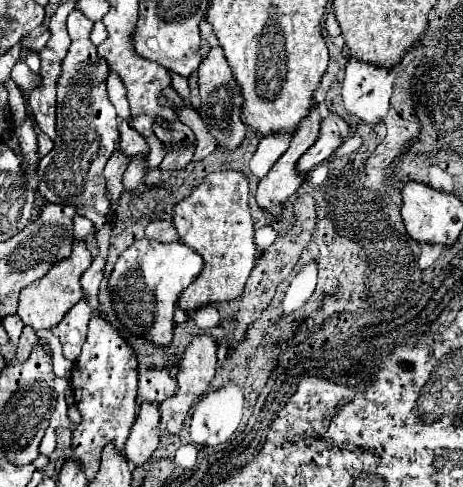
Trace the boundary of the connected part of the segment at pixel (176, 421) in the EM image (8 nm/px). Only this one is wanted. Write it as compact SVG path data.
M196 335L190 345L186 347L180 363L178 363L178 391L172 395L172 399L166 399L166 403L160 403L160 415L162 415L162 423L170 433L178 433L184 425L184 419L188 415L188 411L192 409L192 405L206 393L208 383L214 377L214 369L216 369L216 343L212 335Z

